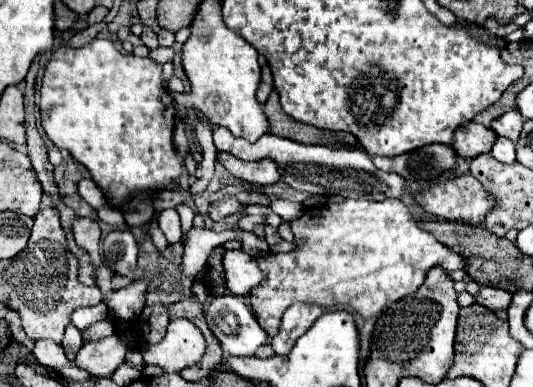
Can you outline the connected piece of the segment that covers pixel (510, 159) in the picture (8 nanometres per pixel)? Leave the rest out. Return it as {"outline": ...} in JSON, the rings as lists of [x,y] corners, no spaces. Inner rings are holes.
{"outline":[[[496,137],[494,147],[492,147],[492,155],[494,155],[494,159],[498,159],[500,163],[514,163],[514,161],[516,161],[514,143],[512,143],[510,139]]]}

